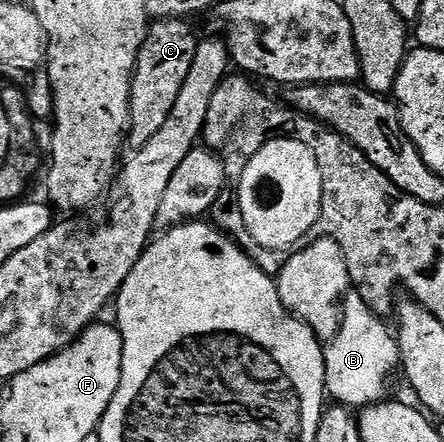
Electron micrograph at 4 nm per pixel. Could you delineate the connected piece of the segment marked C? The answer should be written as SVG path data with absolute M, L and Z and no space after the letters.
M156 19L151 22L146 39L142 43L140 53L136 56L136 70L132 76L130 87L130 119L126 141L133 150L141 149L150 143L166 119L170 119L170 111L174 111L174 102L178 99L178 91L182 91L182 83L186 83L186 75L190 75L190 67L194 64L194 51L198 44L198 36L184 19Z

